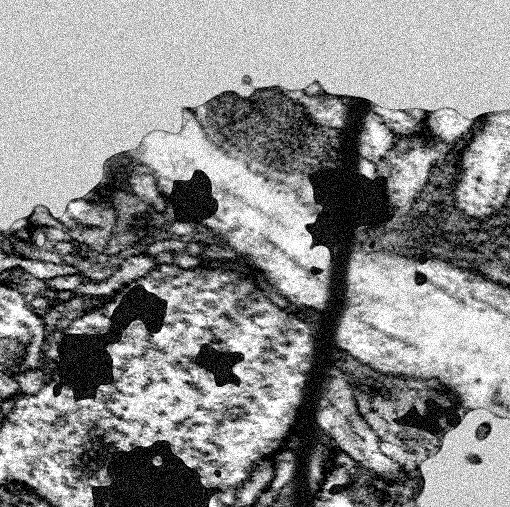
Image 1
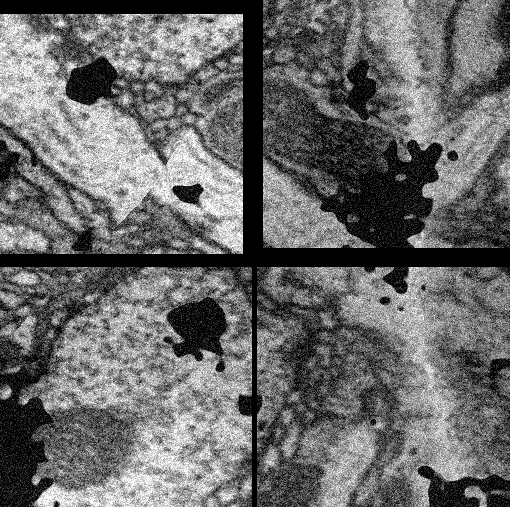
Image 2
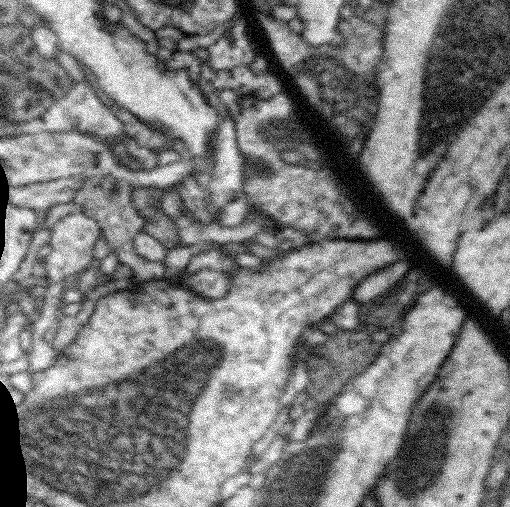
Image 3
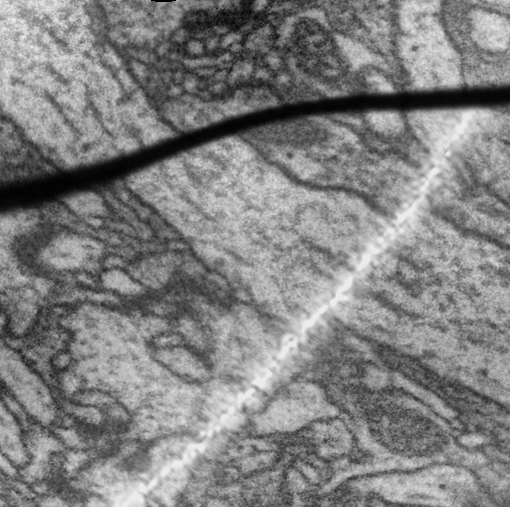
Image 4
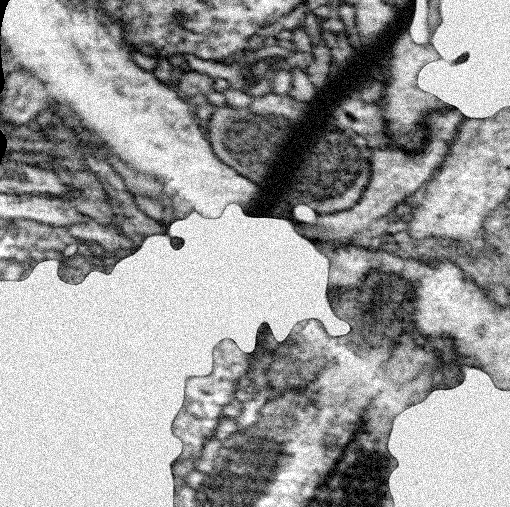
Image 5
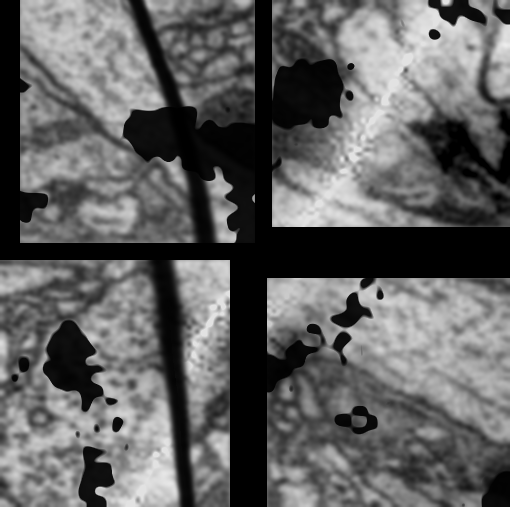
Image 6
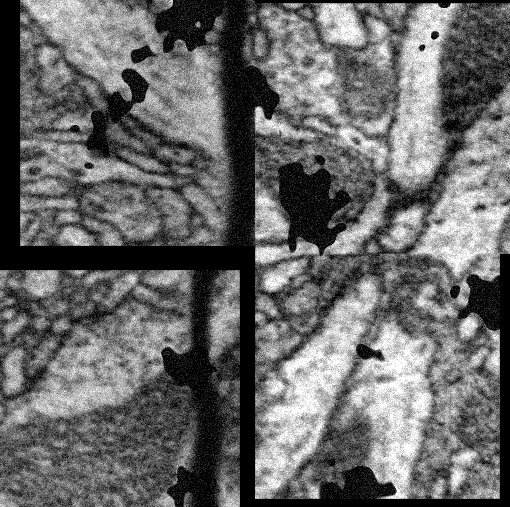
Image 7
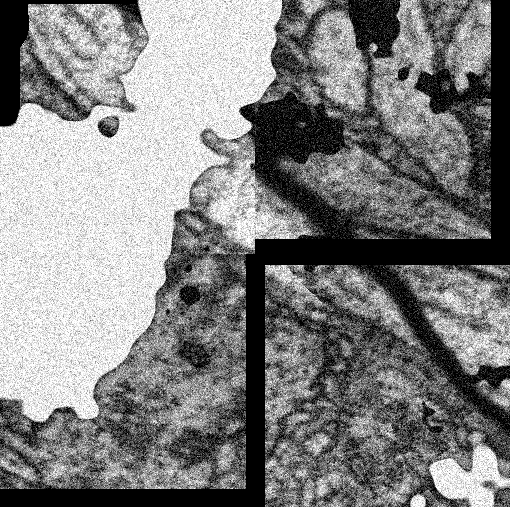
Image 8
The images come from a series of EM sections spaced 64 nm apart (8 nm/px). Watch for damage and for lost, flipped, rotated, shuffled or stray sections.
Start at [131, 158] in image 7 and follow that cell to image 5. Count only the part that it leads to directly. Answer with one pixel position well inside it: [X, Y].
[151, 208]

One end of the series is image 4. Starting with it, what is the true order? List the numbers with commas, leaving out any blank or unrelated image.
4, 8, 6, 1, 2, 5, 7, 3

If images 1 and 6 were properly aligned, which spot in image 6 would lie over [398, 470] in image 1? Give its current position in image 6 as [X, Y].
[404, 485]

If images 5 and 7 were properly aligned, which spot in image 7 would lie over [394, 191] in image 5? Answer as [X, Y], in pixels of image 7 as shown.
[399, 210]

